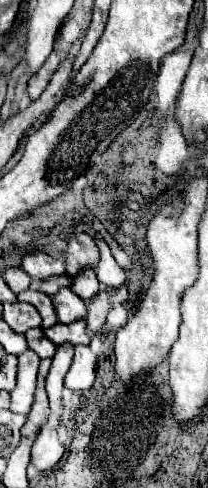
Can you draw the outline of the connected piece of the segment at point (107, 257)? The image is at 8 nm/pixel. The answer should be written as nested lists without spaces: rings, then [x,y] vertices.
[[[97,241],[97,245],[99,245],[99,251],[101,251],[101,259],[99,259],[97,269],[95,269],[97,279],[105,287],[121,287],[125,283],[125,271],[117,265],[117,261],[113,259],[105,241]]]

